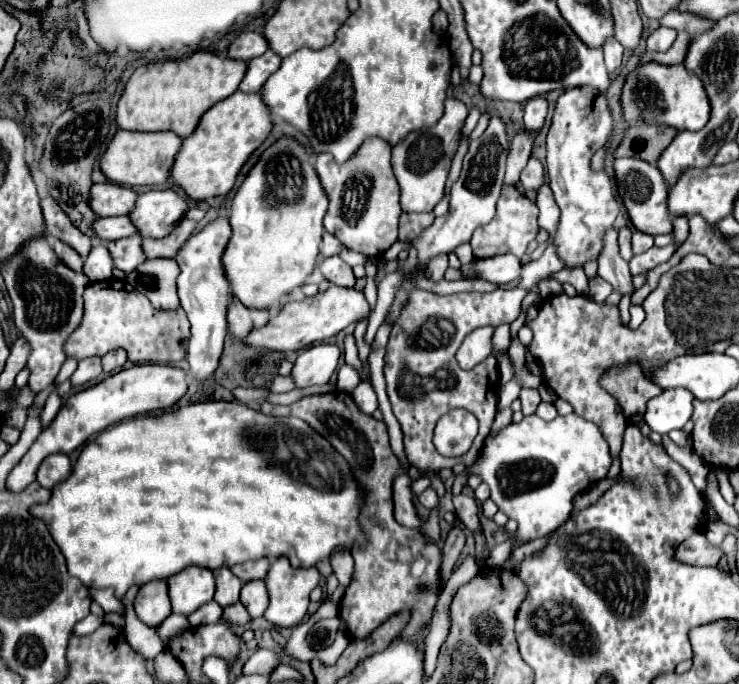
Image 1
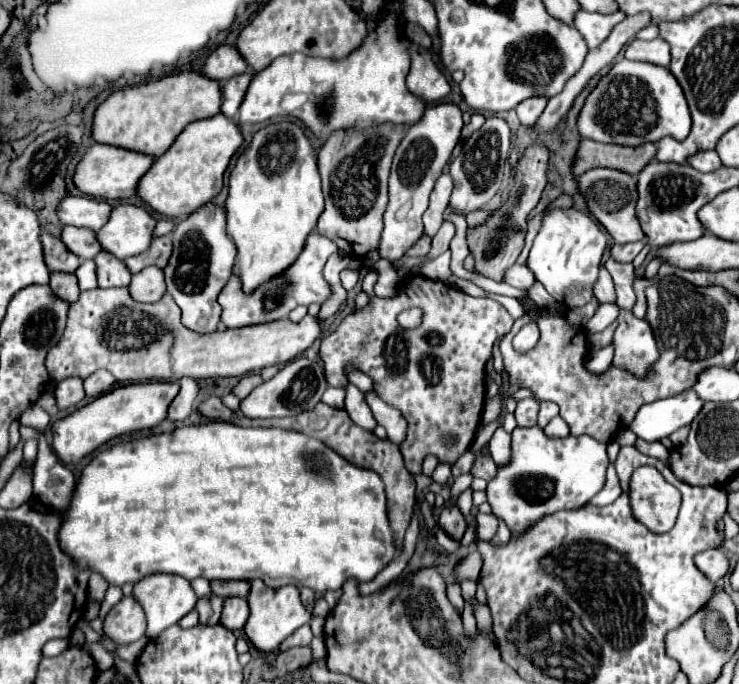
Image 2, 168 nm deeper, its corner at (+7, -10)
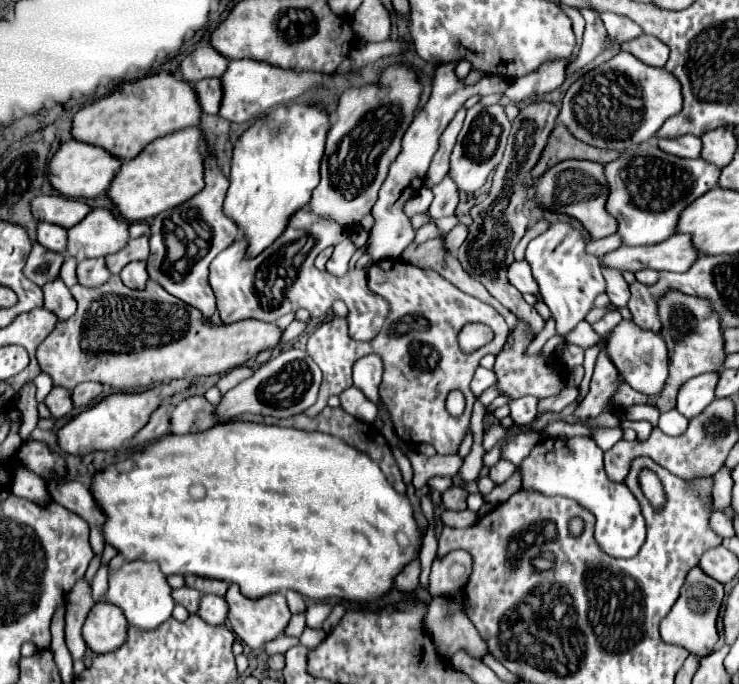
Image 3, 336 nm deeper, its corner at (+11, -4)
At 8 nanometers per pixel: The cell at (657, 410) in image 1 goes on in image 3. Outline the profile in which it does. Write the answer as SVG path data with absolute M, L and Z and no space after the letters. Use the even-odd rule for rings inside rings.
M701 374L685 382L677 394L677 410L685 418L697 416L713 398L713 390L717 384L717 374Z

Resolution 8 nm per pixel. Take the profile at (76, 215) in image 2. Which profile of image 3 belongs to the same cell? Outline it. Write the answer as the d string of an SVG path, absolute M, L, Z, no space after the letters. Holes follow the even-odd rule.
M41 194L31 200L31 210L33 210L33 216L41 222L73 228L73 224L81 222L91 212L91 206L85 204L83 200L65 198L61 194L51 194L51 196Z

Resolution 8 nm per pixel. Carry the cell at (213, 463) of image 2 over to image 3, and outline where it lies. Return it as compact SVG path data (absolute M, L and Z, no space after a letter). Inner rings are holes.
M223 422L209 430L195 432L195 434L165 434L163 438L151 442L147 448L133 452L133 458L125 458L123 462L111 464L109 468L97 472L91 480L91 494L107 516L103 524L103 540L105 544L113 546L119 554L123 554L125 562L129 560L157 560L161 570L171 574L195 574L225 582L237 582L241 590L245 590L247 598L261 598L273 592L295 590L313 600L327 600L339 598L349 602L369 602L385 594L395 574L411 562L415 552L419 550L419 532L413 518L411 504L407 496L401 496L393 490L387 482L385 474L367 454L359 452L357 448L345 444L343 440L321 434L321 432L305 432L295 428L281 428L281 426L267 426L267 424L253 424L253 422ZM405 530L405 546L399 542L399 534Z

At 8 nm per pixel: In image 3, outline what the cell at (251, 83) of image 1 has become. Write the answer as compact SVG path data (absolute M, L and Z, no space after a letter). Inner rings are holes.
M207 78L195 84L201 108L205 114L219 114L221 108L221 80L219 78Z

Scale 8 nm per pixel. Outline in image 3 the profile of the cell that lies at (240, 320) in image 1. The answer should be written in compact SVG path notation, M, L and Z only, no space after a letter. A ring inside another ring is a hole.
M303 208L289 220L287 230L265 252L261 252L261 256L253 260L245 260L245 238L235 240L211 262L209 268L209 284L215 292L217 312L223 324L239 322L245 318L275 322L289 312L297 312L299 308L309 310L311 318L319 318L331 308L335 300L341 298L349 308L347 318L349 330L353 332L351 336L355 340L371 340L377 336L389 314L389 306L381 296L367 288L367 274L347 272L345 276L337 278L313 266L313 260L321 250L331 244L339 244L343 238L347 238L347 232L339 224Z

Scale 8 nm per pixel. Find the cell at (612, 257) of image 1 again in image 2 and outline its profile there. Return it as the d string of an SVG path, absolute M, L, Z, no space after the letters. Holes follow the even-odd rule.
M621 310L619 326L613 334L613 366L621 368L635 378L647 378L651 366L659 360L659 350L647 320L633 318L629 310Z

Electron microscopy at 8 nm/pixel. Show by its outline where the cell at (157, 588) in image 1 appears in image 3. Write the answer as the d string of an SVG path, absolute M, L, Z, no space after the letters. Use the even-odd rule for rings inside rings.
M99 602L91 608L85 620L83 638L95 654L107 654L125 644L127 630L129 622L125 620L121 608L109 602Z

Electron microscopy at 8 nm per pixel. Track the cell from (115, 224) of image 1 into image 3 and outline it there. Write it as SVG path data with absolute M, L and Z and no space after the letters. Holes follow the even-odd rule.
M41 222L37 228L37 242L43 244L45 248L53 250L53 252L65 252L65 232L61 226L57 224L49 224L49 222Z

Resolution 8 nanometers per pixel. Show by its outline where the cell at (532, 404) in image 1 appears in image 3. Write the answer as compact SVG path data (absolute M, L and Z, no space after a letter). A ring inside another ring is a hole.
M523 396L509 402L511 418L515 424L529 424L537 416L537 398L535 396Z

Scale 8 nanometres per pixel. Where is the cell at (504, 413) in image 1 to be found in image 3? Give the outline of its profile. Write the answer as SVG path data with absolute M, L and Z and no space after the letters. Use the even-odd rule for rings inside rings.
M500 461L495 464L491 470L489 470L489 478L495 482L495 484L503 484L507 478L509 478L514 471L516 466L509 461Z

